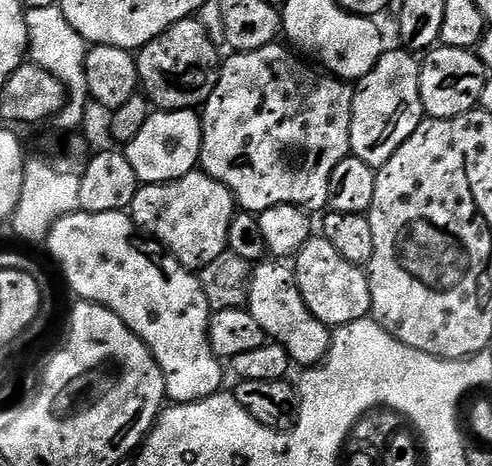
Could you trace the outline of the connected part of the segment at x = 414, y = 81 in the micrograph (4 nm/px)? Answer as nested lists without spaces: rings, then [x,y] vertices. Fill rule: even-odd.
[[[385,51],[377,65],[358,81],[352,93],[351,155],[377,170],[394,158],[394,150],[398,150],[426,118],[420,93],[421,61],[415,60],[417,57],[411,51],[399,51]]]

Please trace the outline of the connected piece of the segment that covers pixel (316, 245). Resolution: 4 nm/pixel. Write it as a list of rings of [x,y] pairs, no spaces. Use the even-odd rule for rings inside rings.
[[[313,235],[306,246],[296,253],[294,271],[296,285],[306,306],[310,306],[310,314],[314,314],[318,322],[327,324],[329,329],[335,330],[355,320],[363,320],[371,313],[372,299],[367,271],[359,264],[346,262],[346,258],[342,258],[342,254],[338,254],[338,250],[334,250],[334,246],[330,246],[323,235]]]

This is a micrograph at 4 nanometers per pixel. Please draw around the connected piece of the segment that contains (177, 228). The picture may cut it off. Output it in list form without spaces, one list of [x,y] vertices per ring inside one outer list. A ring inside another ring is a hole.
[[[197,170],[186,174],[181,180],[140,187],[138,194],[134,194],[130,215],[137,229],[145,237],[163,244],[178,263],[193,270],[201,270],[214,262],[223,252],[228,251],[232,221],[236,219],[237,211],[238,205],[232,191],[222,186],[222,182],[210,178],[203,170]]]

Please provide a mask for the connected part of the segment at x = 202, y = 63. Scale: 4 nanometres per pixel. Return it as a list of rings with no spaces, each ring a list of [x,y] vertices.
[[[198,18],[180,20],[170,26],[158,38],[150,41],[146,47],[135,53],[136,69],[140,75],[140,88],[143,95],[148,97],[153,109],[165,112],[186,112],[199,109],[214,94],[214,86],[220,77],[222,56],[219,56],[218,45],[206,34],[202,22]]]

